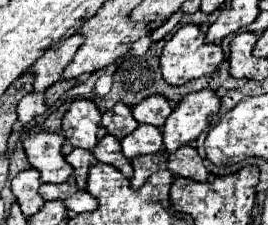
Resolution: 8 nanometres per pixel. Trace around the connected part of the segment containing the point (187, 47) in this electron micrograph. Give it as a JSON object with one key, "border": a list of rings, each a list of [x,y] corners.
{"border":[[[186,24],[166,42],[166,46],[164,46],[162,54],[160,54],[160,70],[162,70],[162,78],[170,86],[182,86],[182,84],[186,84],[186,82],[190,82],[194,78],[212,74],[222,60],[224,60],[222,48],[218,44],[206,42],[206,38],[204,38],[204,34],[200,32],[198,26]]]}

